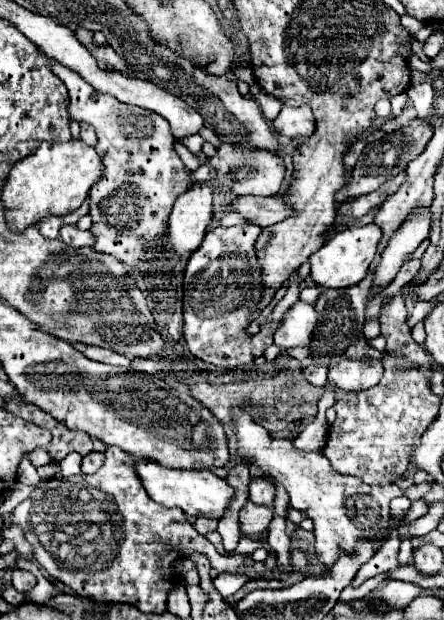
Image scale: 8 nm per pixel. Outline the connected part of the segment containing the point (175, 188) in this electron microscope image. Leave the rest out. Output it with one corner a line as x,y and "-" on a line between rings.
52,61
52,71
62,79
62,83
68,87
70,93
70,119
80,119
90,123
96,129
98,135
98,149
96,153
102,159
104,175
100,181
90,189
90,215
92,215
92,233
96,237
94,249
100,253
110,253
116,259
120,259
126,265
142,265
146,263
146,253
152,257
150,261
170,259
172,251
168,247
168,215
172,211
172,205
180,193
190,189
190,171
180,161
180,155
174,151
174,135
170,131
170,125
164,117
158,113
152,113
148,109
140,107
128,107
126,103
120,103
118,99
112,99
112,95
104,95
96,91
92,85
88,85
76,71
60,65
58,61

